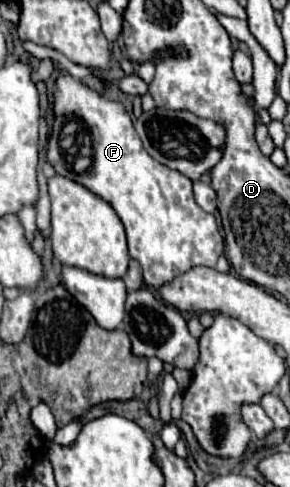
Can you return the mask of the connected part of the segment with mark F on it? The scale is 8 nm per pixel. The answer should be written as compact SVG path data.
M64 73L54 81L52 109L54 109L54 123L46 147L46 157L50 165L56 169L58 175L82 183L86 189L106 199L114 207L114 211L118 213L120 221L126 227L130 257L140 263L144 277L170 275L170 271L188 271L194 265L206 265L206 267L216 265L220 253L224 251L224 239L218 231L214 215L198 207L198 203L192 197L192 181L188 177L168 169L166 165L158 163L148 155L122 103L102 97L82 81Z

